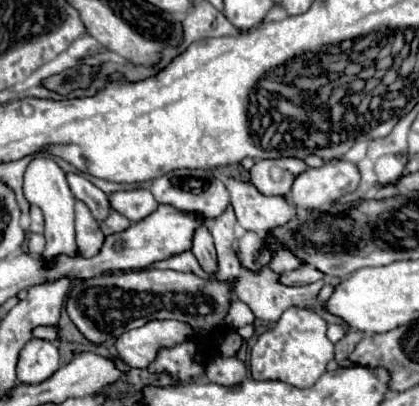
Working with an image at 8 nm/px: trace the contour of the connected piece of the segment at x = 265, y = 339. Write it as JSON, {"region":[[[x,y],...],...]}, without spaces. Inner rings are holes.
{"region":[[[291,307],[283,313],[277,325],[265,331],[251,349],[251,373],[253,379],[277,379],[293,387],[307,389],[323,373],[327,363],[333,359],[333,343],[325,335],[327,323],[313,311]]]}

